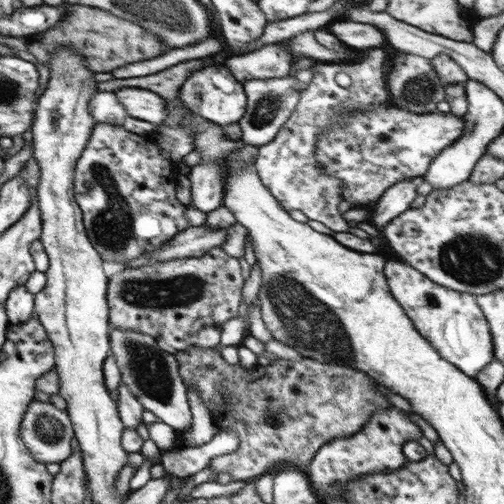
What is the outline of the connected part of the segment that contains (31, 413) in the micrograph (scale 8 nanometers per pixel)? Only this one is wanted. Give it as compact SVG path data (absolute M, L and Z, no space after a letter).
M32 400L21 423L20 437L38 462L61 463L66 460L73 453L70 447L73 436L72 422L66 410L58 410L51 402Z

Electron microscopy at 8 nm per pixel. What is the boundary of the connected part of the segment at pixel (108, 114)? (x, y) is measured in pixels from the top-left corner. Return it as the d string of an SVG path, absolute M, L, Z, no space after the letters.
M98 91L93 94L89 100L89 111L96 123L120 126L128 118L126 109L112 91Z

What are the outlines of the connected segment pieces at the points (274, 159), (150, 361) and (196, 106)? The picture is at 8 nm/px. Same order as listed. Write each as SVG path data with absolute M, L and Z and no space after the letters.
M380 46L368 48L368 54L358 64L316 62L312 79L300 93L300 98L288 120L268 143L259 146L254 162L258 176L285 211L301 210L309 219L318 220L336 232L348 232L348 221L338 211L343 200L343 184L329 176L316 161L317 136L330 123L343 123L354 111L364 107L393 106L382 66L386 54Z
M110 329L110 355L121 373L121 383L138 399L145 410L156 415L157 421L168 424L176 432L189 430L193 415L188 404L187 387L179 374L179 365L172 351L162 351L153 336L126 329Z
M224 63L207 64L199 70L193 70L180 87L179 96L191 111L220 127L239 122L247 109L247 96L243 84L230 74L229 68L226 68Z

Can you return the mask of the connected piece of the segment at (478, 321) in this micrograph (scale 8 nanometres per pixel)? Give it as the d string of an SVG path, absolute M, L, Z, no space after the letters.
M388 257L384 274L396 302L412 319L416 330L429 340L438 355L469 378L477 379L482 369L488 367L495 357L490 325L475 295L443 287L398 258Z

